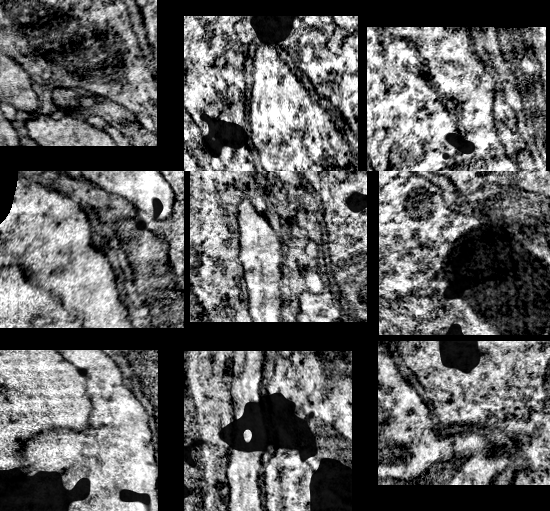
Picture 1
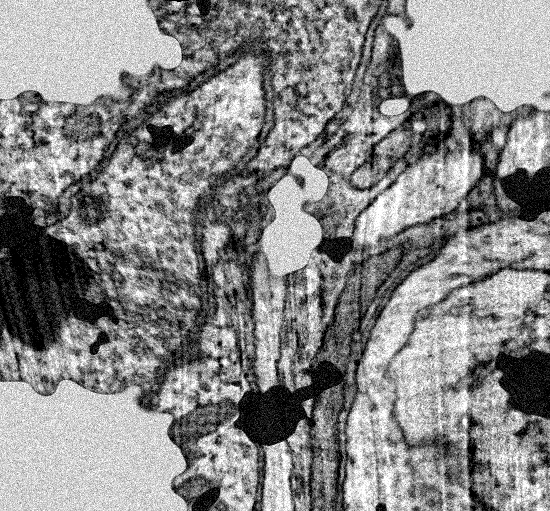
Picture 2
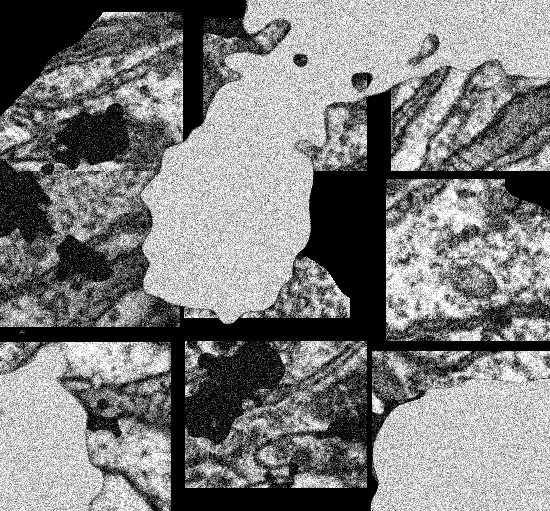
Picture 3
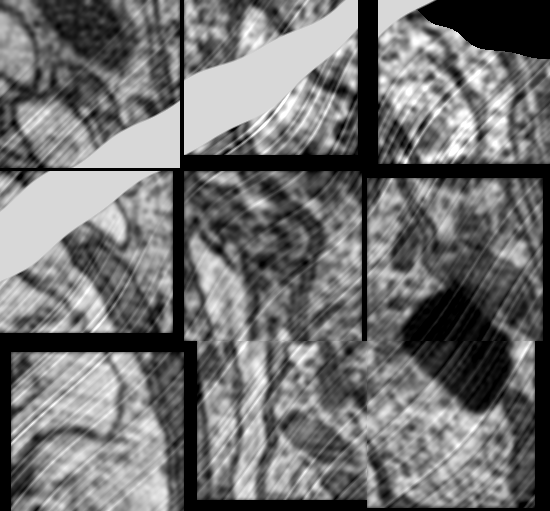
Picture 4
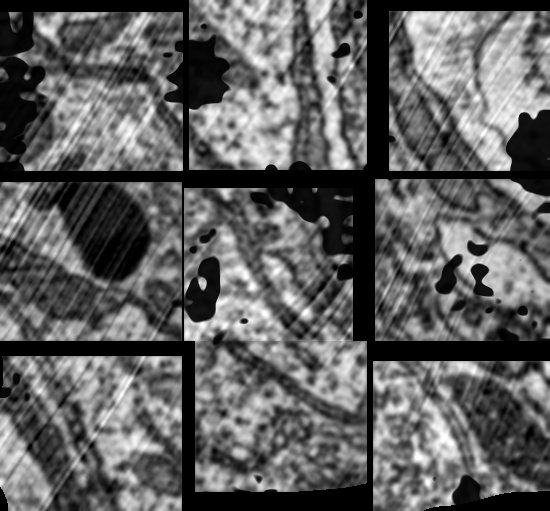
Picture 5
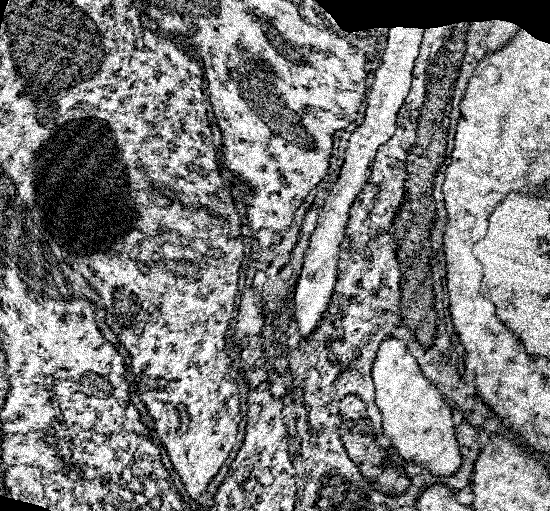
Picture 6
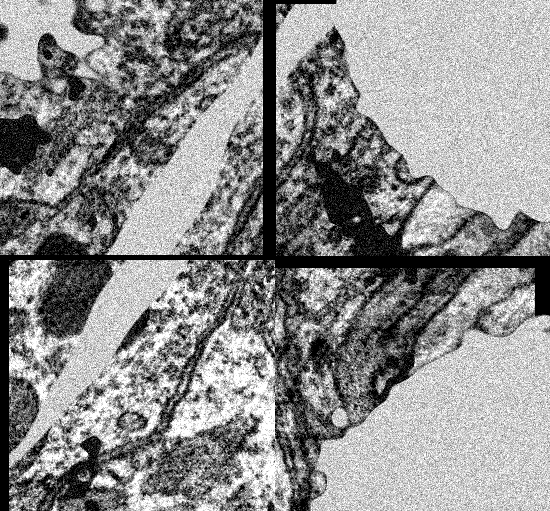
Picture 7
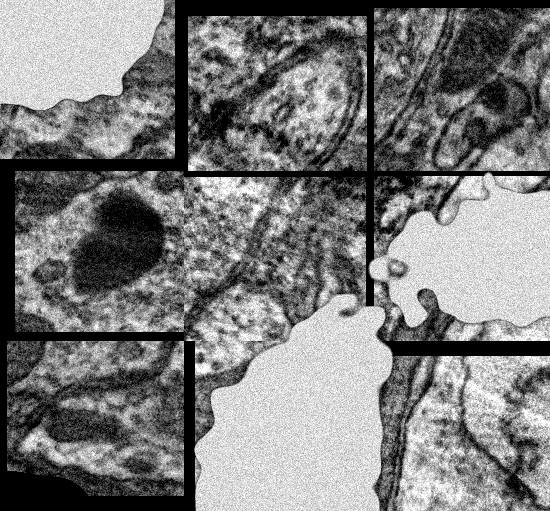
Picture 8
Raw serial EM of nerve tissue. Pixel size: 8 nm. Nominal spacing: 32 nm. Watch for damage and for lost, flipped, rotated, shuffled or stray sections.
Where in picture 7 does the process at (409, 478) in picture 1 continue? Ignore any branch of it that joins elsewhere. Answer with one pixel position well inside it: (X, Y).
(237, 456)

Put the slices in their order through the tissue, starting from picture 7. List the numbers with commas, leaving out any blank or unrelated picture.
7, 8, 5, 3, 6, 2, 1, 4

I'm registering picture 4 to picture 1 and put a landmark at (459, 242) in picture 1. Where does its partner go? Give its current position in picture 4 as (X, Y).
(423, 307)

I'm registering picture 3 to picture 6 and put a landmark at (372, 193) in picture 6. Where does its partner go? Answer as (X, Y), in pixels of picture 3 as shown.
(471, 103)

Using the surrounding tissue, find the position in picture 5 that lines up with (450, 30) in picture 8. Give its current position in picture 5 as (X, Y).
(466, 439)

